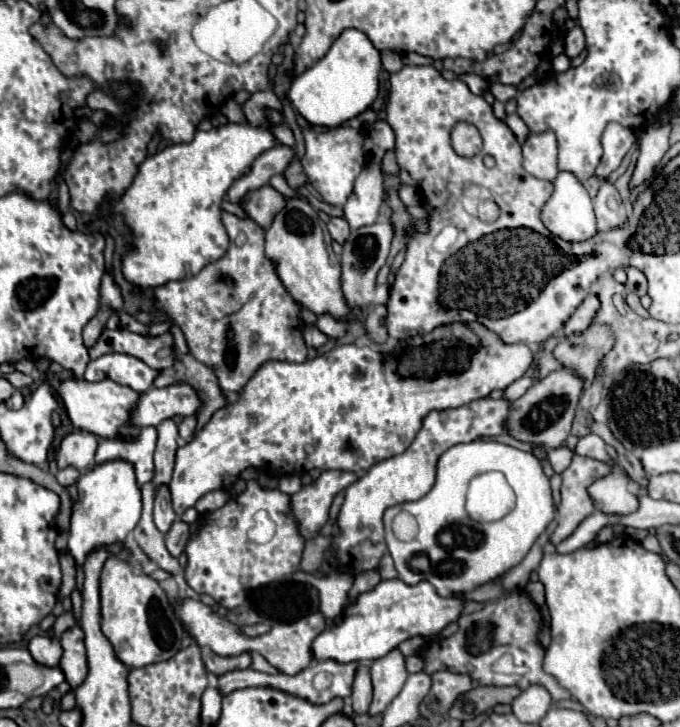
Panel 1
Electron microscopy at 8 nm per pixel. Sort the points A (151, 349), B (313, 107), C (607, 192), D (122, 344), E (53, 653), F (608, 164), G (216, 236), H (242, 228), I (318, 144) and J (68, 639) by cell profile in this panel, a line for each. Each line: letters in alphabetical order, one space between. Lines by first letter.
A D
B
C
E
F
G
H
I
J

